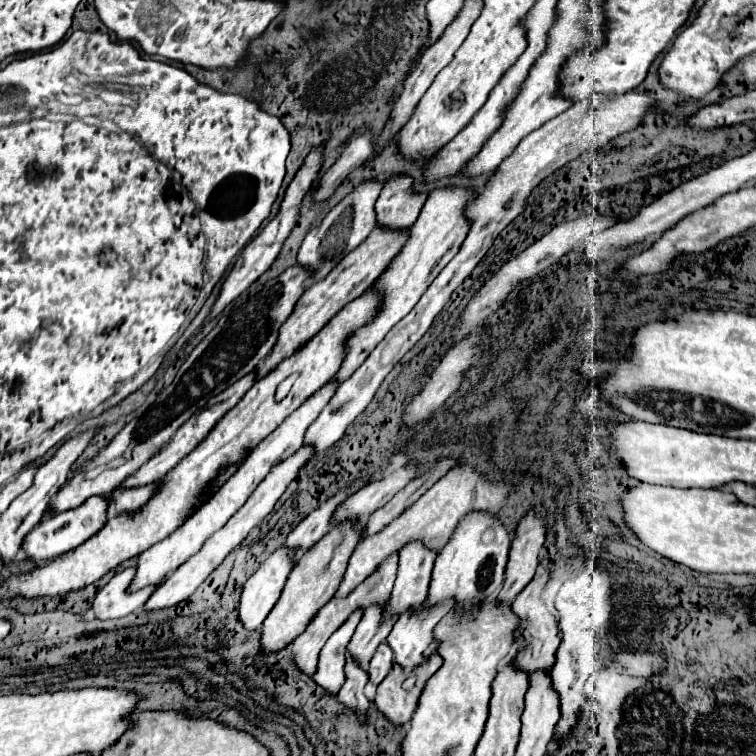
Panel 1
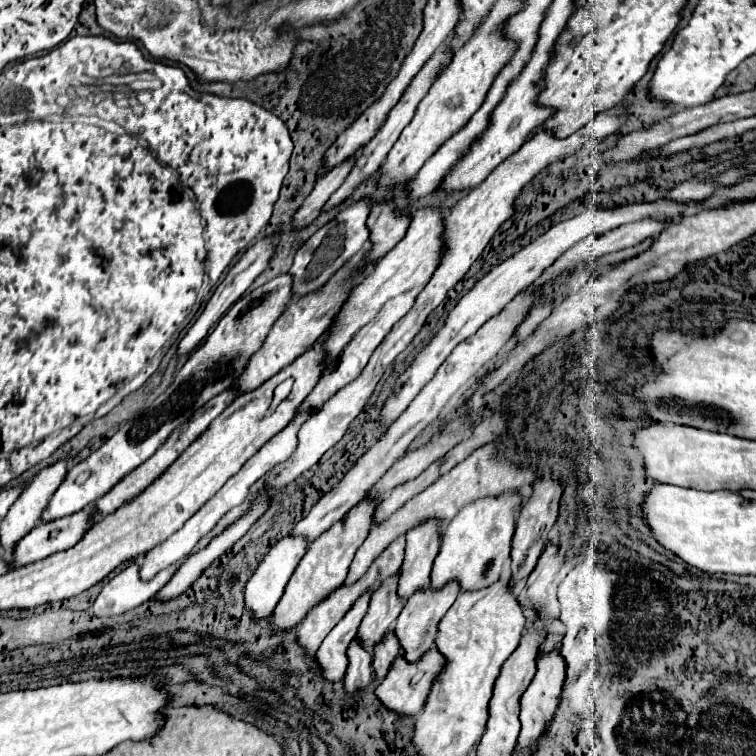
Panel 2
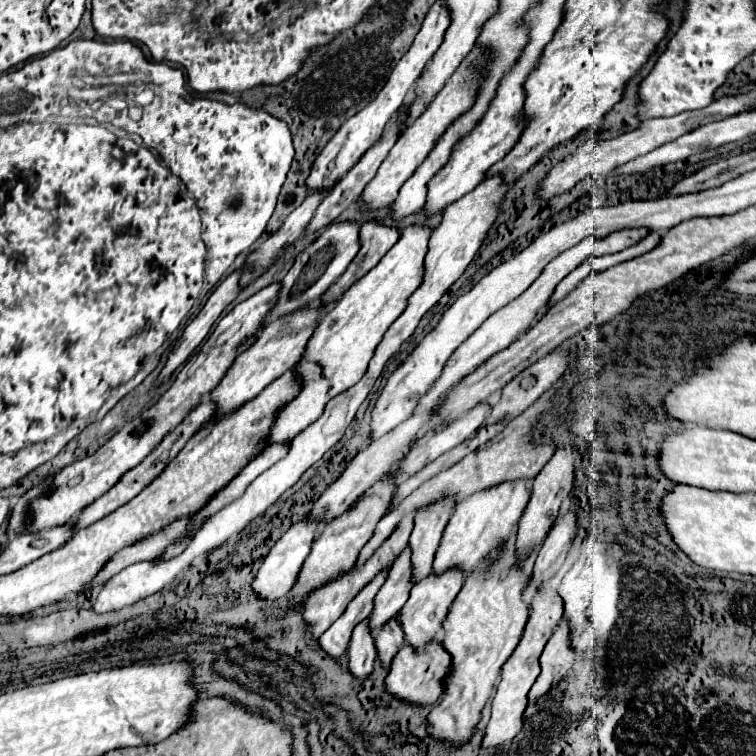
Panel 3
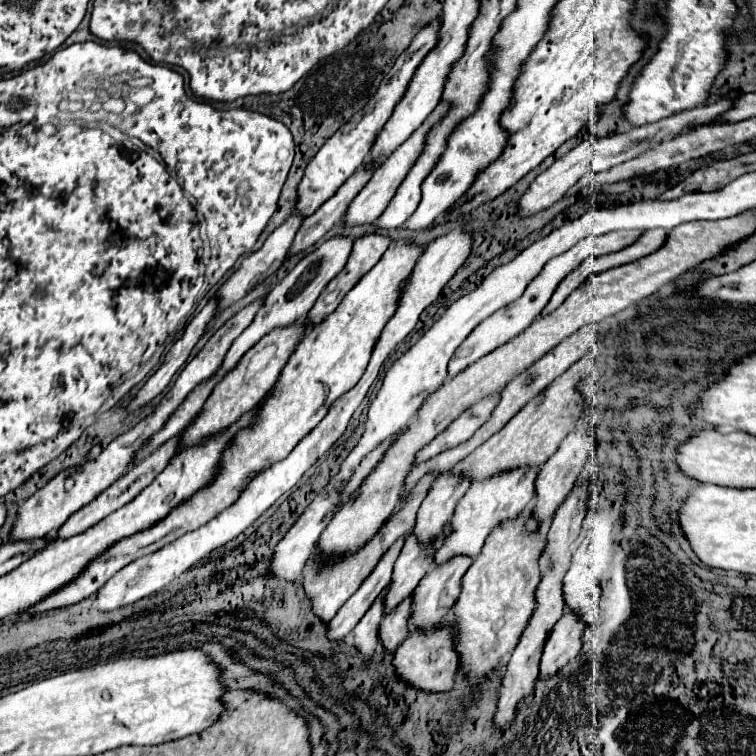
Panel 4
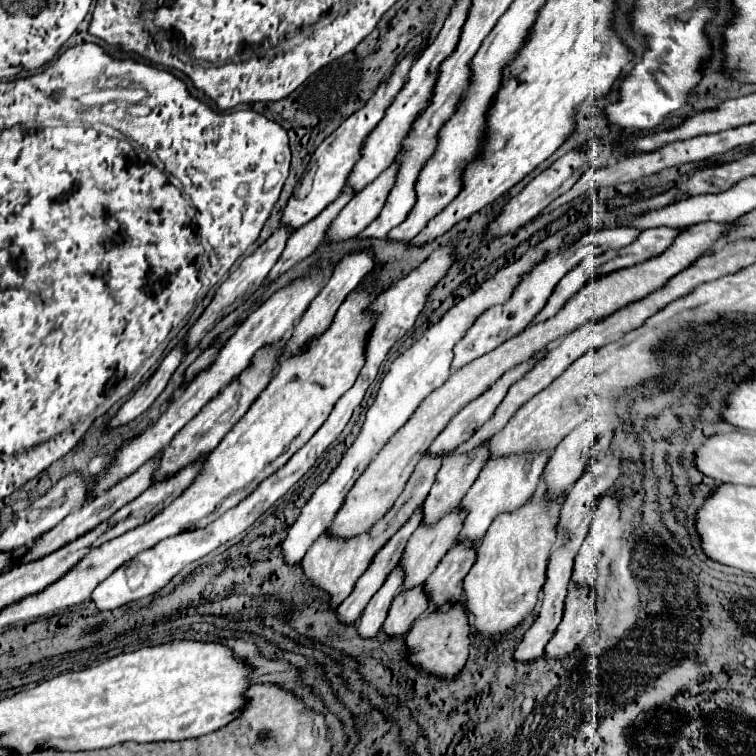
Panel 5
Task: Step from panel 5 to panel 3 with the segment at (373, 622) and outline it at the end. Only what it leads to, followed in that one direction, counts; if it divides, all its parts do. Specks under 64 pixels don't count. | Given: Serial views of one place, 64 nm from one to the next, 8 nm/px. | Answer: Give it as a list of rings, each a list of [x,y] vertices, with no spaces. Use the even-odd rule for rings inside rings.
[[[360,622],[354,628],[350,646],[348,646],[348,668],[350,674],[356,680],[368,678],[376,660],[376,648],[372,636],[368,636],[368,628],[364,628],[364,622]]]

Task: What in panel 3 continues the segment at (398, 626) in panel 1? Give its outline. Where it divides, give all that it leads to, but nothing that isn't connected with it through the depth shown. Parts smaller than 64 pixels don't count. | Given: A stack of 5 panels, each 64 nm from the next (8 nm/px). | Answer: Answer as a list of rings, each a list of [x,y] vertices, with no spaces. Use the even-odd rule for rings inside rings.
[[[450,572],[448,576],[428,576],[428,580],[422,580],[410,590],[410,598],[400,610],[398,622],[404,632],[404,642],[410,644],[414,652],[422,652],[426,644],[430,644],[432,640],[440,640],[442,636],[440,624],[444,622],[444,616],[448,614],[448,608],[454,602],[456,594],[460,592],[462,584],[464,576],[460,576],[460,572]]]

